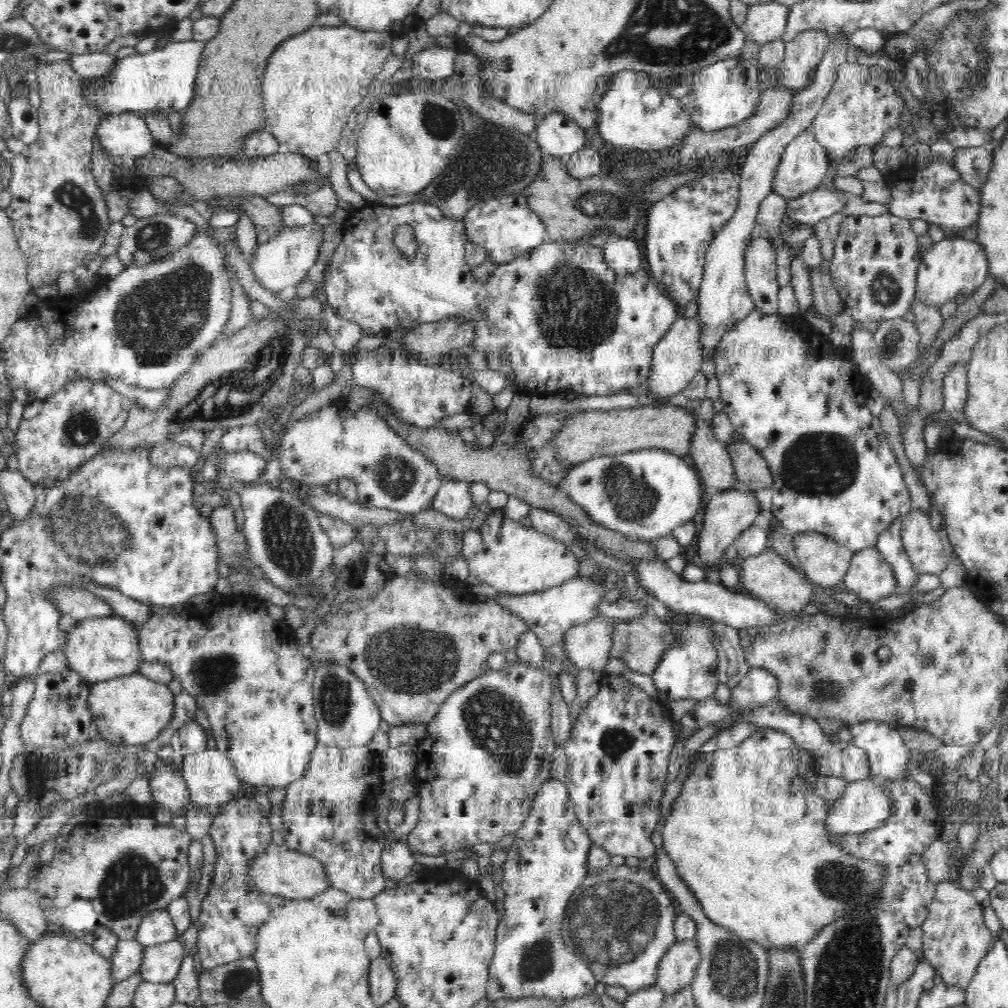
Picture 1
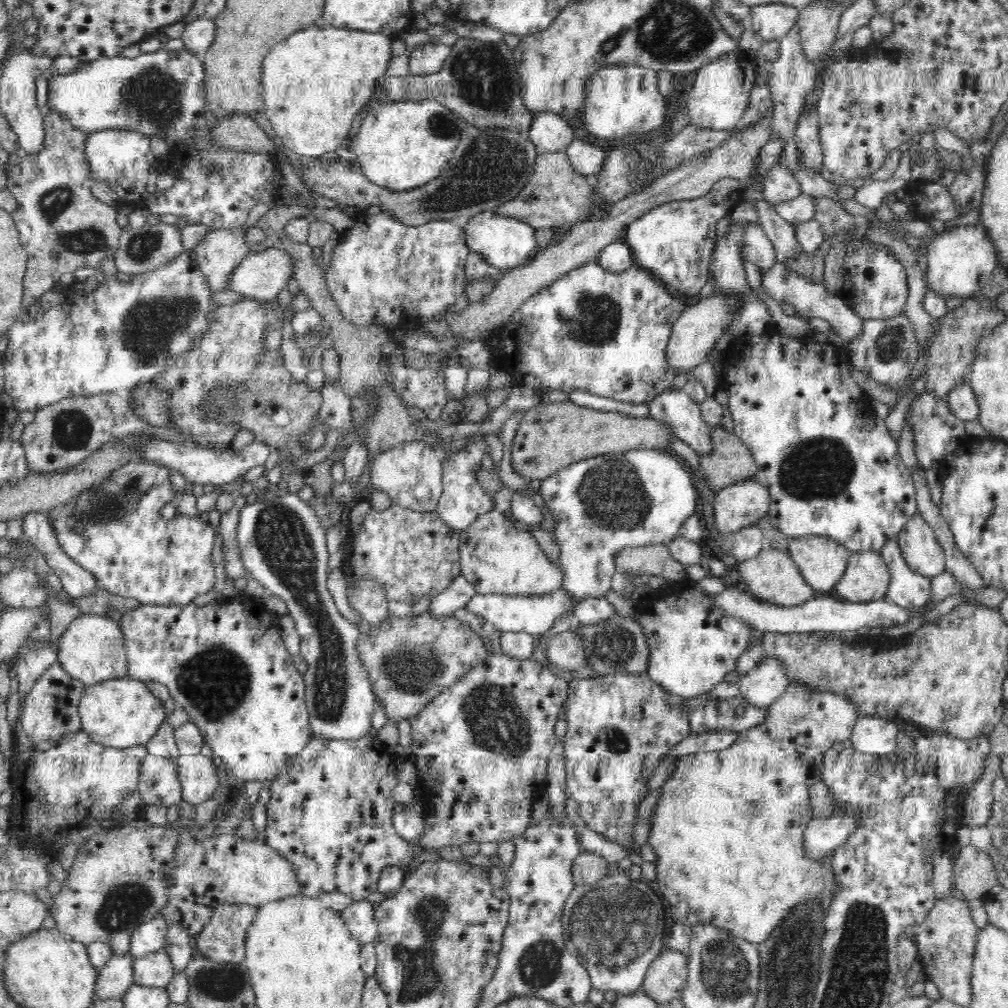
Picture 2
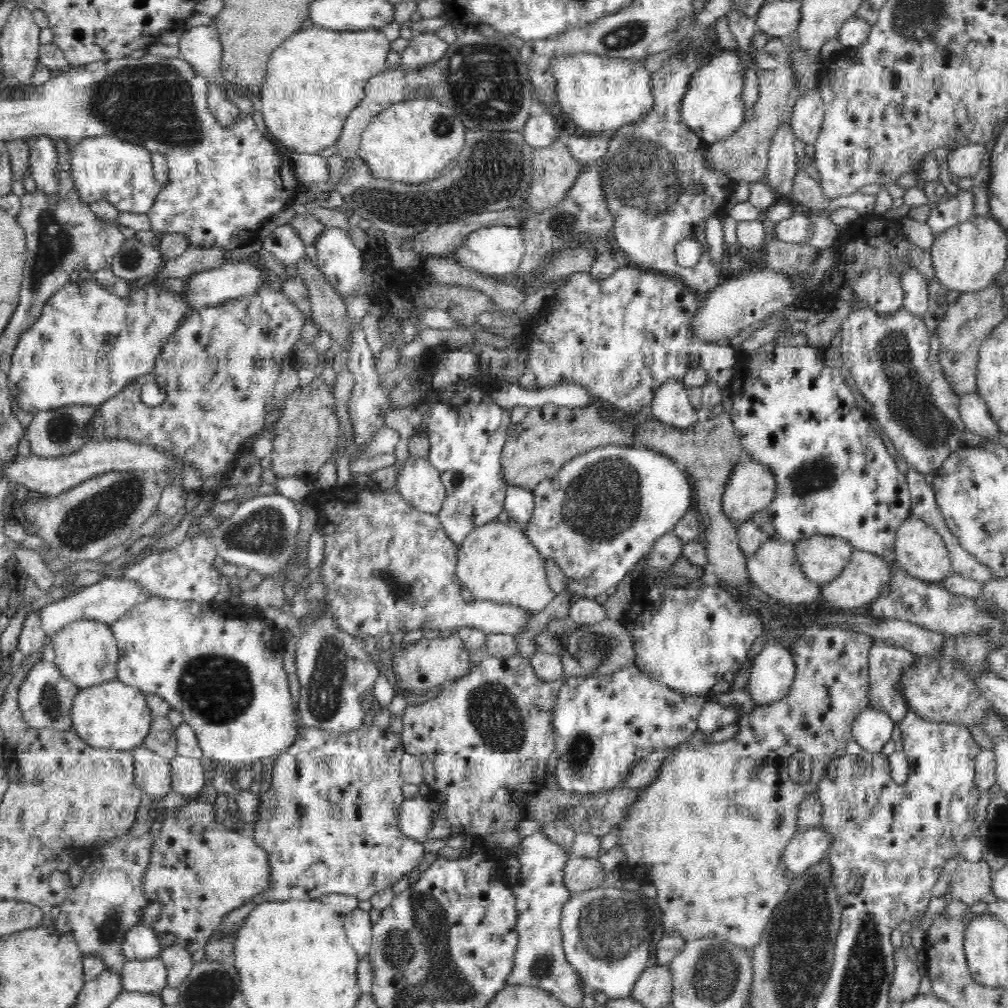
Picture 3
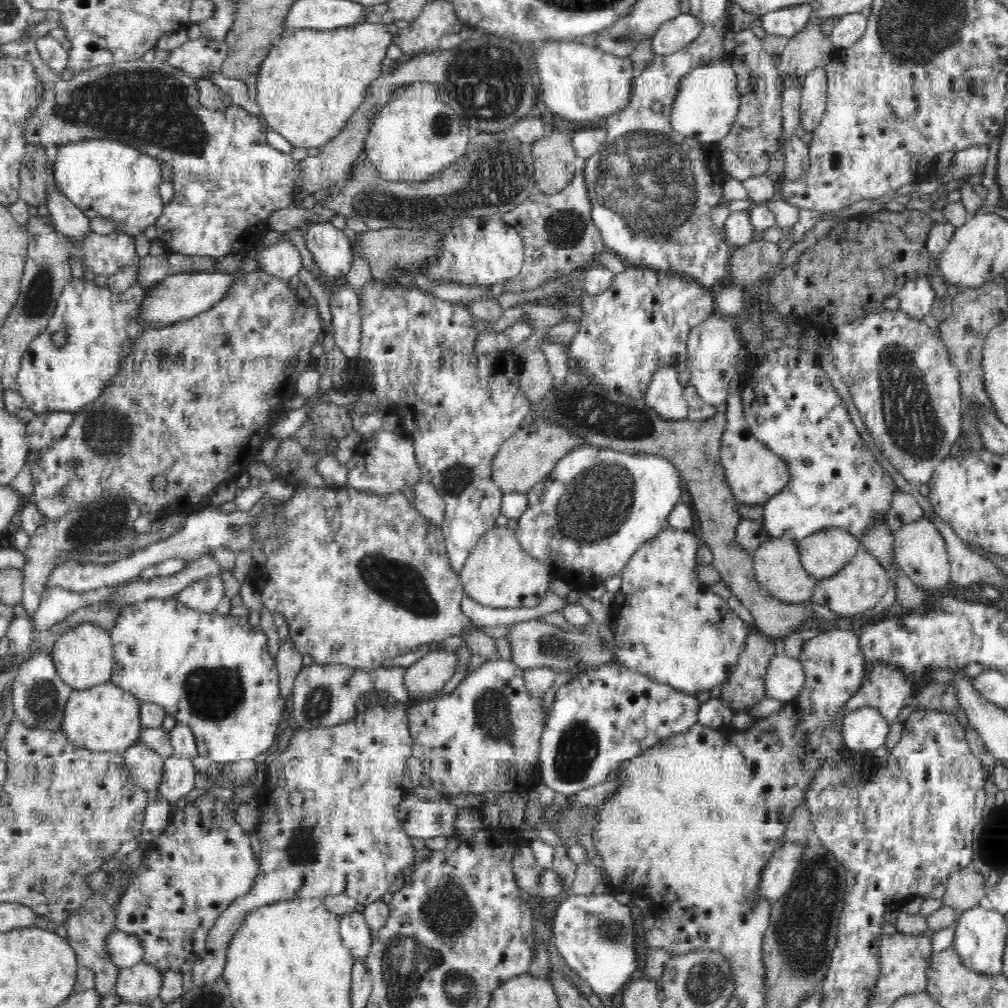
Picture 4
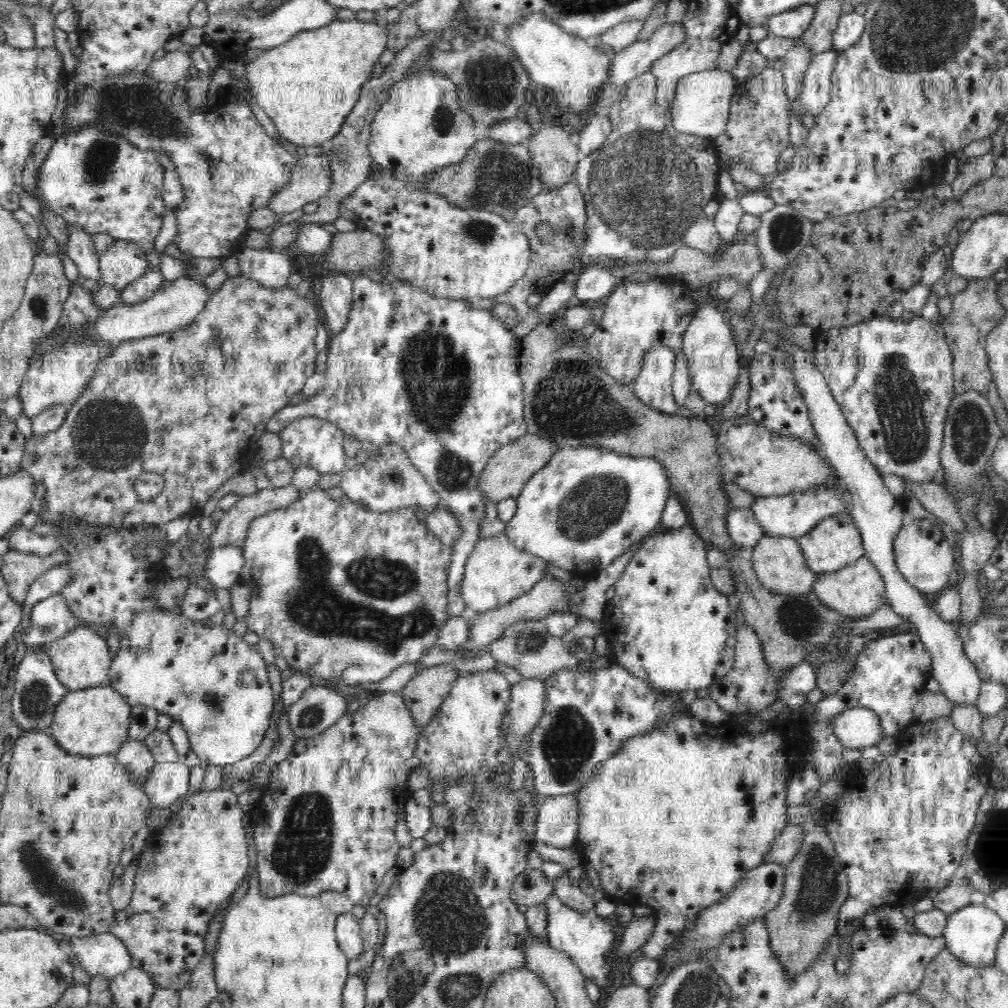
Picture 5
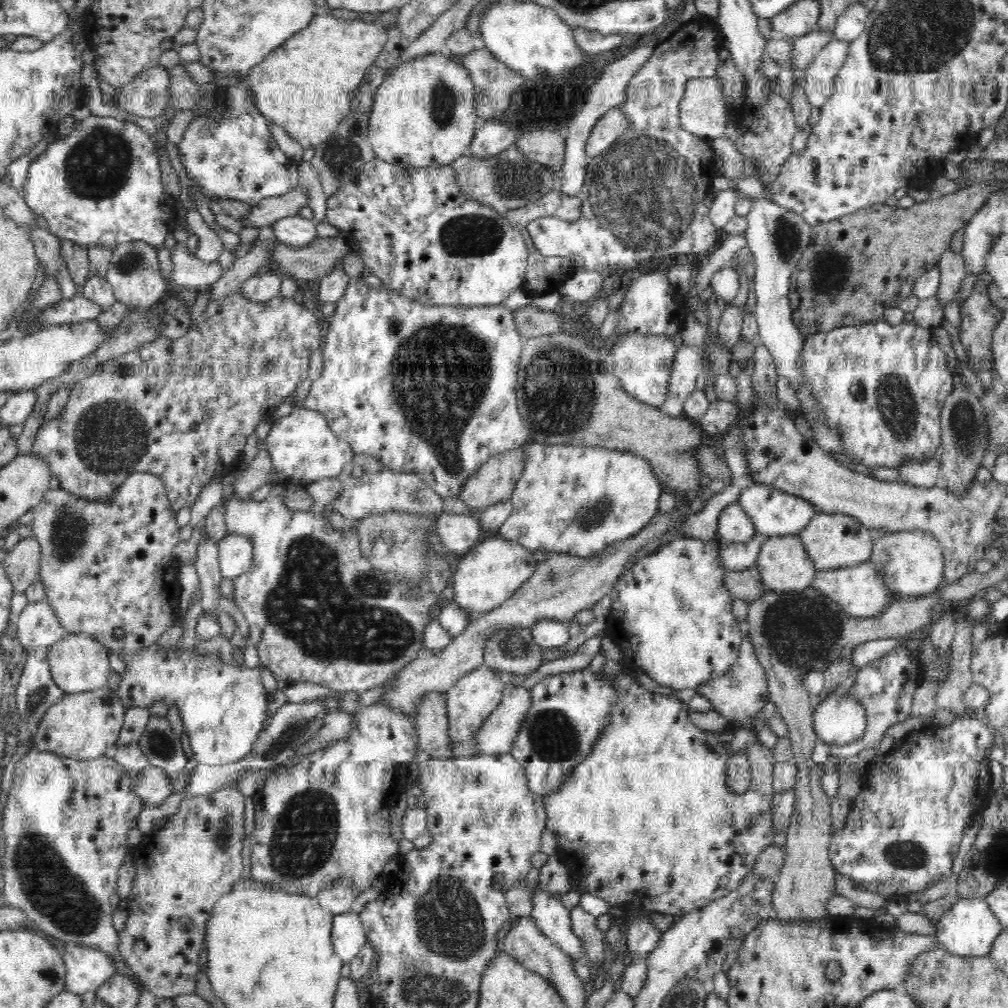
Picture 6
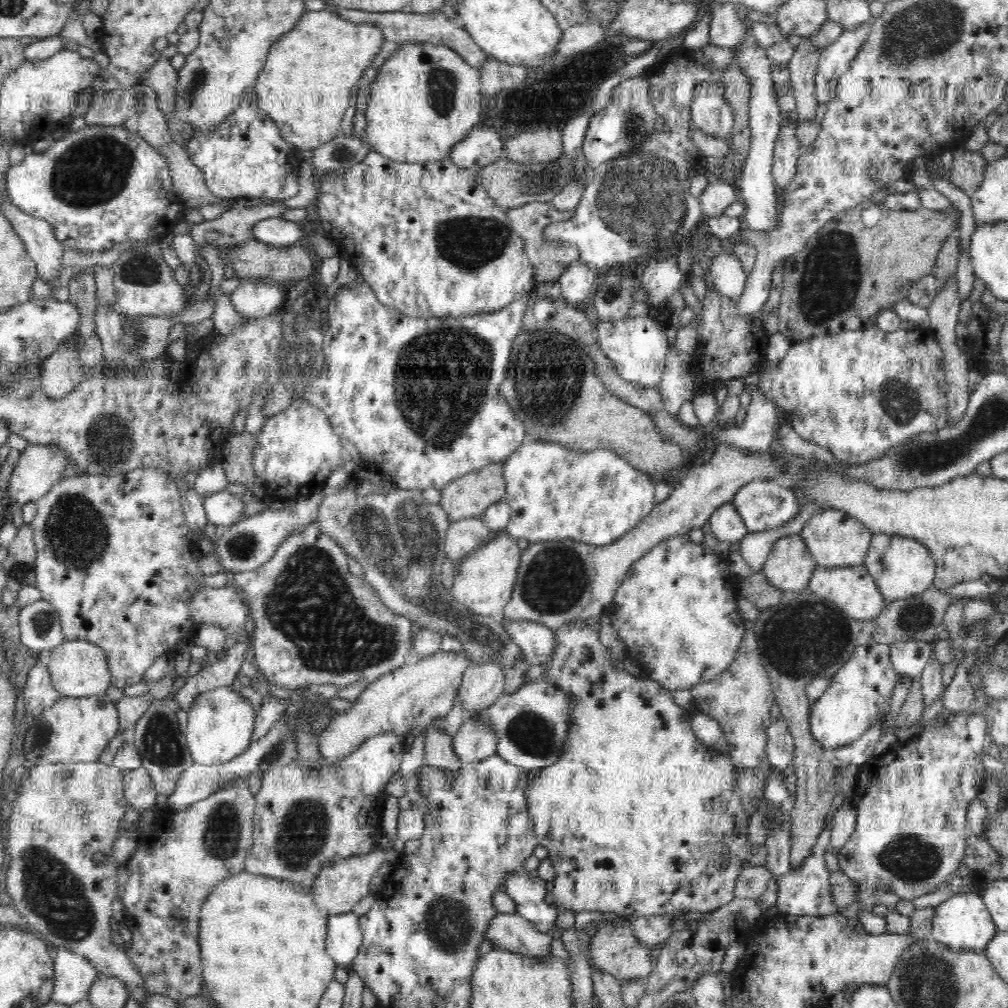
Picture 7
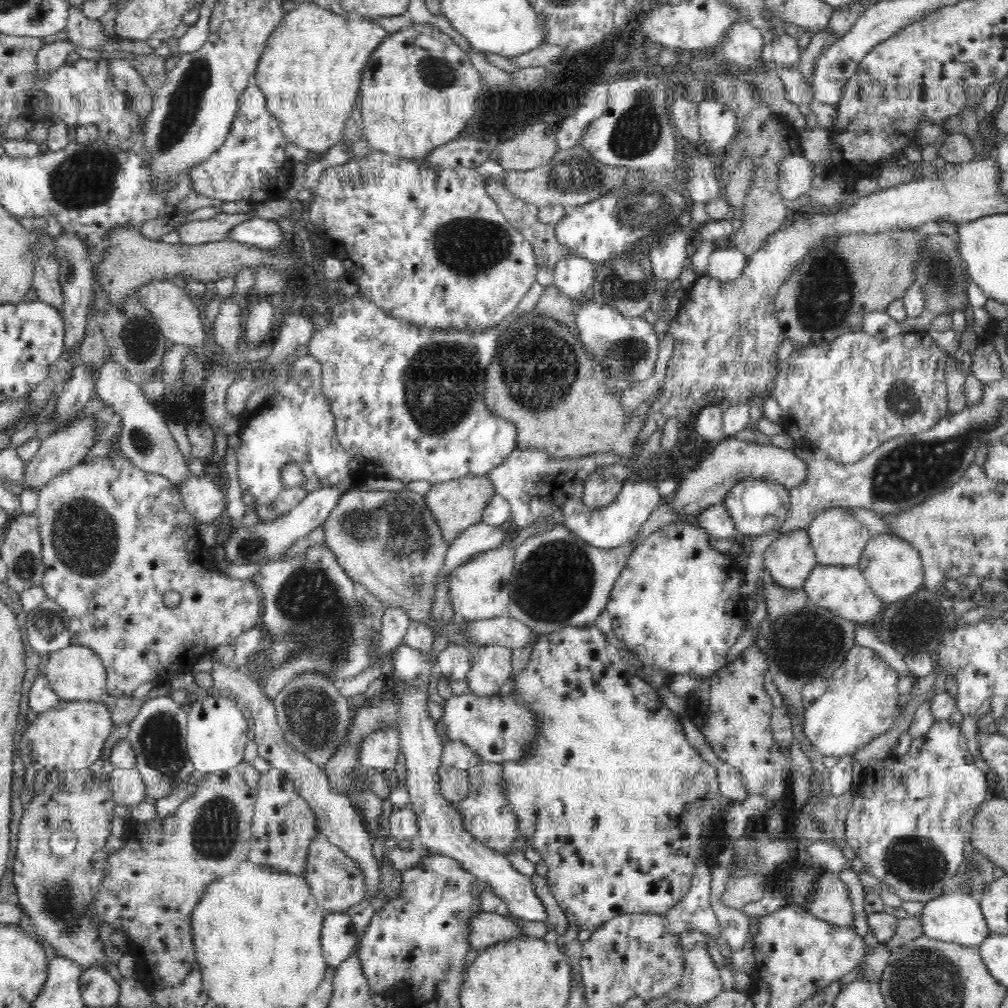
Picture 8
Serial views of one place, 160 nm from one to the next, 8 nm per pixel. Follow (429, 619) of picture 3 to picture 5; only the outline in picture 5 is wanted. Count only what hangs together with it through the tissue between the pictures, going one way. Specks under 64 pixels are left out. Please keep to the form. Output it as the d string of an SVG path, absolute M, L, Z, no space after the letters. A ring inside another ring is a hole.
M314 486L290 506L267 512L264 516L252 520L242 547L246 562L239 576L239 583L249 587L251 591L249 612L245 616L247 632L256 632L258 638L270 640L275 656L282 656L288 666L295 668L297 672L302 670L302 675L309 674L317 681L336 680L355 687L360 684L380 682L381 679L388 678L398 666L415 663L427 654L428 649L435 644L439 630L448 619L447 578L451 568L452 548L442 544L442 541L428 530L427 524L418 520L413 509L372 512L365 504L352 501L346 496L340 501L334 501L328 497L326 489Z

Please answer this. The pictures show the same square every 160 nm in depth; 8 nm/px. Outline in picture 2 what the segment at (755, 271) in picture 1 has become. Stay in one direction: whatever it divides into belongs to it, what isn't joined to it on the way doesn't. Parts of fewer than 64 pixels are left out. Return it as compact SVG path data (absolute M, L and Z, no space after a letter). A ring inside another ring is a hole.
M758 222L744 227L743 252L746 260L758 266L762 274L777 262L774 245Z

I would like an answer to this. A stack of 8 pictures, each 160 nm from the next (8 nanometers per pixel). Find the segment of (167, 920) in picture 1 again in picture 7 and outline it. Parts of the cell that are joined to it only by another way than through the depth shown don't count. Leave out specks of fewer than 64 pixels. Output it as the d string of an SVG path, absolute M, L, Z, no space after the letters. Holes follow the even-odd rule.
M67 948L52 950L54 955L54 986L52 1002L72 1006L87 998L92 983L98 978L99 970L85 956Z

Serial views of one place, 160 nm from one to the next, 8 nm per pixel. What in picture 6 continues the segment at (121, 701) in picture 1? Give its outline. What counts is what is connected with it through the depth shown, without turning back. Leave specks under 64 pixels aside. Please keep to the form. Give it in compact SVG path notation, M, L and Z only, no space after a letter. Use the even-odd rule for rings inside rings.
M107 687L78 694L65 693L56 704L48 708L40 720L33 736L33 748L78 760L109 754L123 727L125 712L120 698Z

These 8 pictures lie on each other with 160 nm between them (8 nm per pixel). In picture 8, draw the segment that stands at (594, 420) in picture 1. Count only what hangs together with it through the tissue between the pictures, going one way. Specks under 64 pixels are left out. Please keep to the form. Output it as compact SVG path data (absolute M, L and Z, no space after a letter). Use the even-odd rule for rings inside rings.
M487 474L463 476L459 479L432 485L425 495L425 503L440 529L442 538L449 545L456 536L460 536L460 532L464 532L466 528L481 522L486 504L496 493Z

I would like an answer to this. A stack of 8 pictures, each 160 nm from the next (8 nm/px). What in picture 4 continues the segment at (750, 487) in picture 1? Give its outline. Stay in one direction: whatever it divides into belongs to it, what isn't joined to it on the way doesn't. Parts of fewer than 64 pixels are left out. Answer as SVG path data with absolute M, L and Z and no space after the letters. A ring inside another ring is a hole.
M570 369L565 383L559 389L550 388L536 403L534 410L526 415L525 425L532 425L539 418L568 428L572 435L580 436L592 446L620 448L620 452L642 452L667 458L675 464L681 479L686 482L686 490L695 498L692 508L700 524L700 542L712 552L712 566L731 594L739 598L752 614L756 632L770 640L783 639L800 631L805 622L812 620L813 601L785 603L772 596L756 580L752 553L743 550L736 540L736 527L742 519L740 504L734 500L720 458L720 441L727 422L724 414L717 412L712 418L693 422L687 419L662 419L644 398L635 399L612 391L601 385L588 371Z

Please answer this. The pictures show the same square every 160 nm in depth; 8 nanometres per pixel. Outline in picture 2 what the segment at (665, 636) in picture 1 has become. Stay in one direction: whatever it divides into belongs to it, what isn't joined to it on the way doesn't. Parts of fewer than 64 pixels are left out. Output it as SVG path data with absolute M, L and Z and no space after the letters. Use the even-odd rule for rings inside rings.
M614 614L606 620L589 625L575 625L575 628L583 644L587 667L592 668L598 676L626 671L641 673L647 670L650 656L648 637L631 617Z

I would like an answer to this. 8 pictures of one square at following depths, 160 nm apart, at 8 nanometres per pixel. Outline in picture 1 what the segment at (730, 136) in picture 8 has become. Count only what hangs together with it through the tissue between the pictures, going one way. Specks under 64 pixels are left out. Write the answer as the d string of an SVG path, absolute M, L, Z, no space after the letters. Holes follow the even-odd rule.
M736 56L696 70L691 78L694 88L683 103L696 128L714 132L751 117L762 94L760 79L758 79L760 69L758 63L744 61Z

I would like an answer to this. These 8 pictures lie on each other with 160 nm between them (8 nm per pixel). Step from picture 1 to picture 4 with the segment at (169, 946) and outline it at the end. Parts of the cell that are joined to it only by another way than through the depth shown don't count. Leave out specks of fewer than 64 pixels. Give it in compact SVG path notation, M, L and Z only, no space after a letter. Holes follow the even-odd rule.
M141 961L130 968L119 969L113 993L132 1004L150 1004L159 996L163 974Z

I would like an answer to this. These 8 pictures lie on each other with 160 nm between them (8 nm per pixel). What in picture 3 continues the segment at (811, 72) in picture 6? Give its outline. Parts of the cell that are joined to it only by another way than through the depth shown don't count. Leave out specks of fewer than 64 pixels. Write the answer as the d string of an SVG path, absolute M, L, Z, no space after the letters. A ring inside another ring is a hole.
M820 89L812 90L800 97L794 105L790 118L792 131L805 144L815 144L820 134L825 114Z

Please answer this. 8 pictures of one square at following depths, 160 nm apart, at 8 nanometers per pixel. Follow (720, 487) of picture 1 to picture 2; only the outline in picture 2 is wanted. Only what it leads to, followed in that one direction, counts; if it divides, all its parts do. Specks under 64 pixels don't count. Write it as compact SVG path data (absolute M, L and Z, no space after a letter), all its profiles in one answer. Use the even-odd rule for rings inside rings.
M666 389L657 394L654 400L647 405L651 418L666 423L678 440L688 444L699 455L707 455L712 452L712 427L702 420L701 405L693 401L683 389Z

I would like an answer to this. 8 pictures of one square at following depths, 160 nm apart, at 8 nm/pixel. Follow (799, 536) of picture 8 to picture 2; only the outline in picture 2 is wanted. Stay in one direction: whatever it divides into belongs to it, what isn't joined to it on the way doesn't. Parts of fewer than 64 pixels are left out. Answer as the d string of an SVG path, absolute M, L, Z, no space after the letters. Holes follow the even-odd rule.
M764 547L756 556L739 561L738 571L747 584L748 592L758 600L778 606L796 606L810 598L815 591L804 580L800 570L790 556L790 551Z

